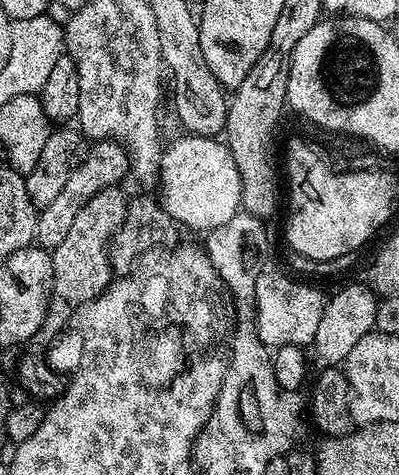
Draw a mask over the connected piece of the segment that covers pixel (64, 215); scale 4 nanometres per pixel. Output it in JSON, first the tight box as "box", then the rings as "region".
{"box":[35,140,133,250],"region":[[[100,140],[92,143],[90,148],[82,157],[81,162],[76,163],[75,167],[71,169],[69,182],[65,182],[61,194],[57,194],[57,198],[53,198],[53,202],[49,202],[49,206],[45,206],[39,212],[39,221],[35,231],[38,247],[53,250],[57,246],[61,246],[61,242],[64,241],[69,226],[73,226],[81,206],[85,206],[85,202],[89,202],[89,198],[93,198],[97,193],[104,192],[106,188],[114,188],[123,182],[119,180],[125,179],[127,172],[129,176],[129,169],[132,167],[133,161],[127,149],[118,140]]]}

